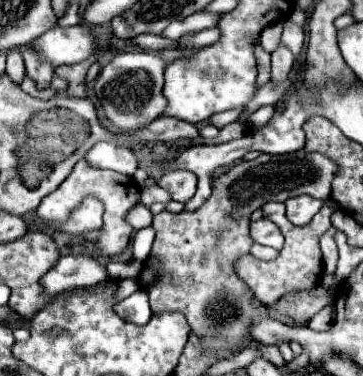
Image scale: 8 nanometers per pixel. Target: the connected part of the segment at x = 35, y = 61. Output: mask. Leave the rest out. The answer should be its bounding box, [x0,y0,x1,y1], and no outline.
[21,45,53,89]

